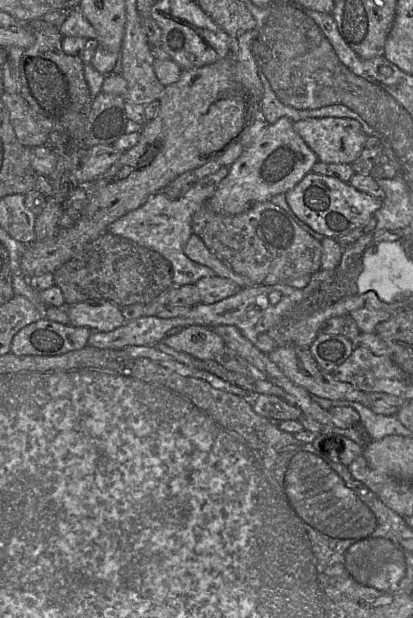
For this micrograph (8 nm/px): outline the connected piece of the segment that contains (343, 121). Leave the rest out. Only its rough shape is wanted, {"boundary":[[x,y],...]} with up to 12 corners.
{"boundary":[[306,118],[293,129],[323,163],[351,164],[368,138],[351,118]]}

